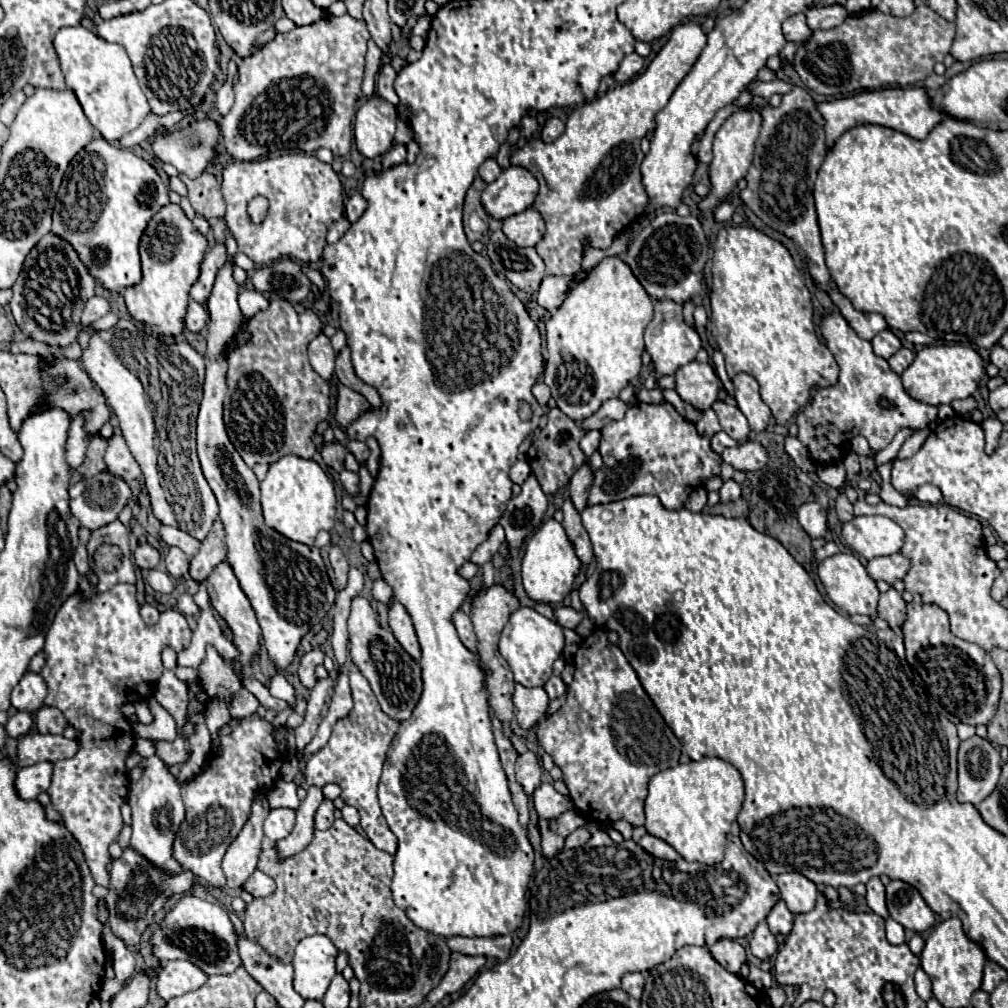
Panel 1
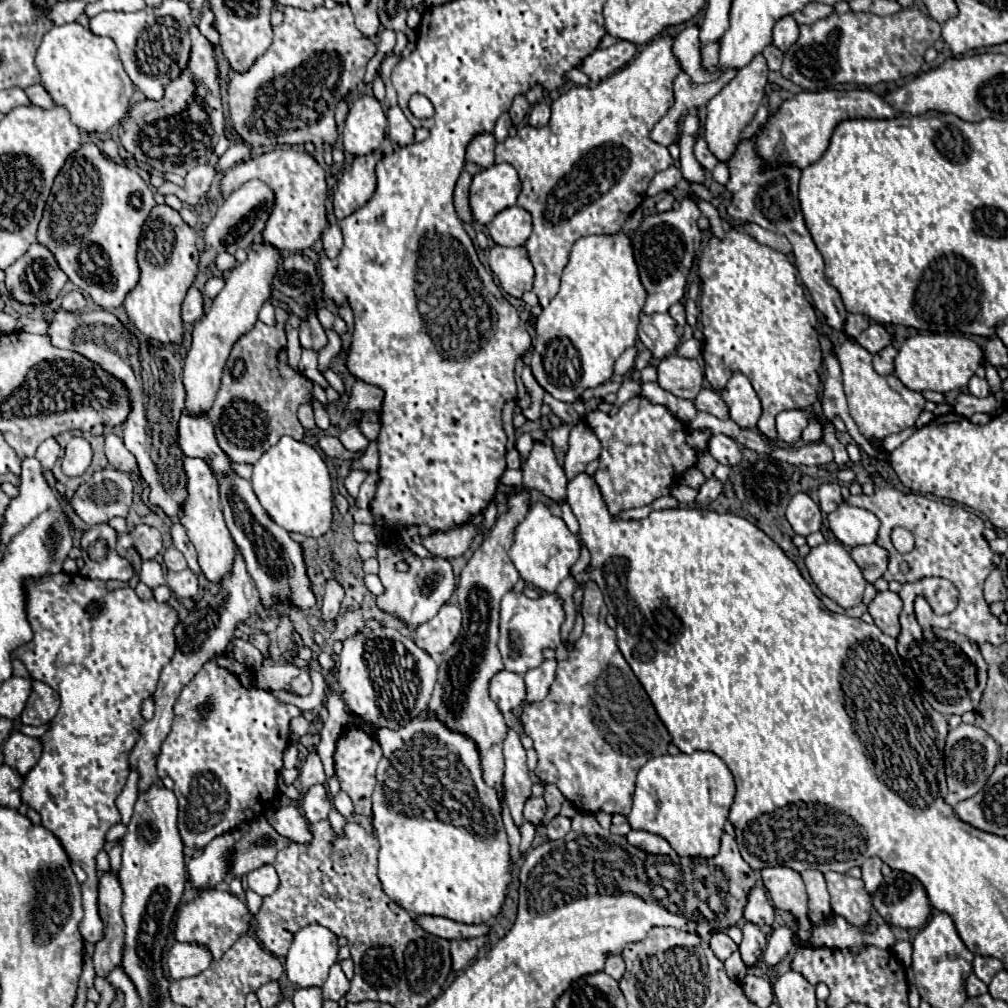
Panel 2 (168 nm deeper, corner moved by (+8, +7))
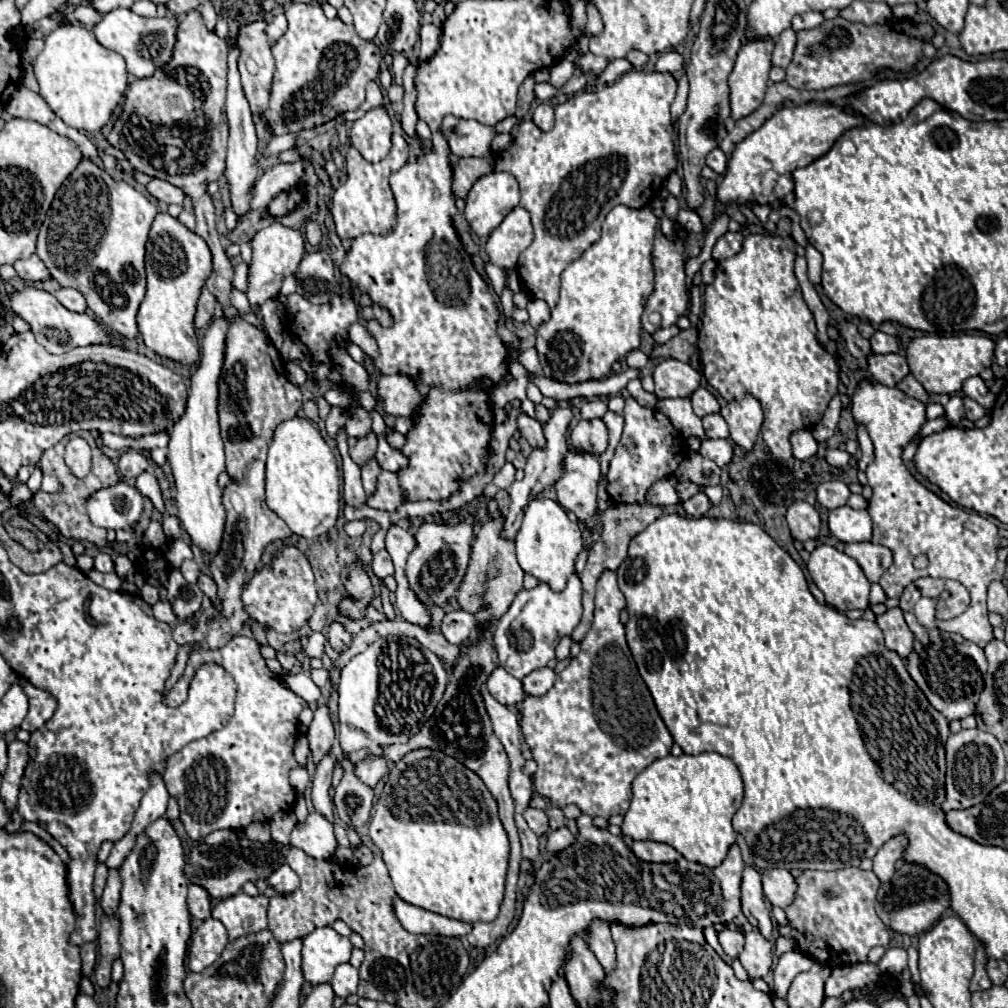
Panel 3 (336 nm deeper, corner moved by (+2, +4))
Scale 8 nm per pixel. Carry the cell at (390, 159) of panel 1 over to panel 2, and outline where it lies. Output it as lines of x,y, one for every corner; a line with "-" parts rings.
398,105
390,108
387,112
387,121
389,124
389,137
393,143
413,143
413,125
407,121
403,111

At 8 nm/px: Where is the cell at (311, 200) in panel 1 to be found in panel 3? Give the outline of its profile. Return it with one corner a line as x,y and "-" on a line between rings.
309,220
307,226
305,226
305,238
307,238
307,242
311,246
317,246
321,242
321,230
319,230
319,226
313,220

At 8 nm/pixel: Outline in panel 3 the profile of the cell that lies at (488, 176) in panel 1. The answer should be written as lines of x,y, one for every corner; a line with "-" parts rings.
445,116
441,124
449,150
457,158
487,156
491,154
491,140
497,134
493,126
485,126
475,120
463,120
457,116

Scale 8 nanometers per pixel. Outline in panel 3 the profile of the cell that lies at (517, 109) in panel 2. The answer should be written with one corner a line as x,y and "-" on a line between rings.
533,74
527,76
527,78
523,80
523,84
519,86
519,100
517,100
517,112
515,112
515,116
517,116
519,120
529,112
529,106
531,106
531,102
535,100
533,86
535,86
535,78
533,78

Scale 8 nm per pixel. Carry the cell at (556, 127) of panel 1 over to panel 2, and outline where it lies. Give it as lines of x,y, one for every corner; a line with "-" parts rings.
535,103
533,111
529,113
529,125
533,127
545,127
549,123
551,117
551,109
545,103

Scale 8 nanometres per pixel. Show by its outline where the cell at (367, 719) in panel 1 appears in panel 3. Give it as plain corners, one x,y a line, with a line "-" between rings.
367,758
361,764
357,764
357,776
361,776
361,780
365,780
365,784
369,786
375,786
385,772
387,762
383,758

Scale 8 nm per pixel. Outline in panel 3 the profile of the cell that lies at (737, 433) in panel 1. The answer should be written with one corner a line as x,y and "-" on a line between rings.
697,388
691,396
689,396
691,404
693,404
693,412
697,416
707,416
713,412
719,412
719,402
717,398
707,390
707,388

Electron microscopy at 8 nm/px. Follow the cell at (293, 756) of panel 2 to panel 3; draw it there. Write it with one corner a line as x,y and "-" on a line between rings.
294,768
289,773
290,784
296,790
296,793
302,794
310,785
310,777
305,768

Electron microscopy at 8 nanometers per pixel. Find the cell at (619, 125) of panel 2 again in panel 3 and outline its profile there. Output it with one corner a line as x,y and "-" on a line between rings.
631,70
599,92
577,92
567,102
559,104
555,128
551,132
539,130
531,120
519,122
511,146
497,152
495,170
509,172
517,178
521,190
519,206
531,214
535,228
535,238
531,246
521,252
521,268
517,268
523,288
533,298
545,300
549,308
555,308
559,300
561,272
599,240
605,216
617,204
629,208
647,206
657,196
667,176
675,170
675,128
669,112
675,92
677,82
671,74

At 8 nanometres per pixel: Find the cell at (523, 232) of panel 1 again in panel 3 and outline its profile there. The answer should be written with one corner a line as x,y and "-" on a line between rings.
521,206
513,208
505,220
489,234
485,252
489,262
503,268
505,274
517,268
519,254
533,242
533,228
529,212

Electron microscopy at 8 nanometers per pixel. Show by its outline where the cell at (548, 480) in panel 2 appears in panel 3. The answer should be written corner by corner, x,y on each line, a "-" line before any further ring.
521,412
521,414
517,416
517,428
519,428
521,436
523,436
533,448
541,448
541,444
545,444
545,436
543,436
541,424
539,424
535,418
527,416
525,412

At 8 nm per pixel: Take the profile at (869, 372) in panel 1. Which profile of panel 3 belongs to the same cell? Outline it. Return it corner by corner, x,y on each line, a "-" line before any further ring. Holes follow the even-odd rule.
863,382
863,384
857,386
857,390
851,398
851,414
853,414
855,422
863,422
867,426
873,448
875,448
873,450
875,458
867,468
867,480
869,480
869,486
873,488
873,496
869,500
869,508
867,508
871,518
873,518
873,538
871,538
871,542
883,544
885,548
889,548
893,552
893,564
889,566
889,570
879,580
881,588
885,590
885,594
889,598
899,598
903,594
905,586
911,584
913,580
921,578
921,576
959,580
969,590
971,604
957,618
943,622
943,630
961,634
965,640
975,642
977,646
983,648
989,640
993,640
993,628
987,620
987,604
985,604
987,586
993,580
1001,580
1001,576
1005,572
1005,562
999,564
999,560
997,560
997,548
999,548
999,540
1001,540
999,534
997,534
997,526
991,520
979,516
977,512
963,512
961,508
953,508
951,504
943,502
937,494
933,494
931,490
921,486
921,482
905,468
903,448
919,434
921,426
927,422
923,402
919,402
915,398
909,398
907,394
903,394
897,388
885,388
885,386
875,384
875,382
-
919,554
927,556
927,560
929,560
927,568
919,570
919,568
913,566
913,560

